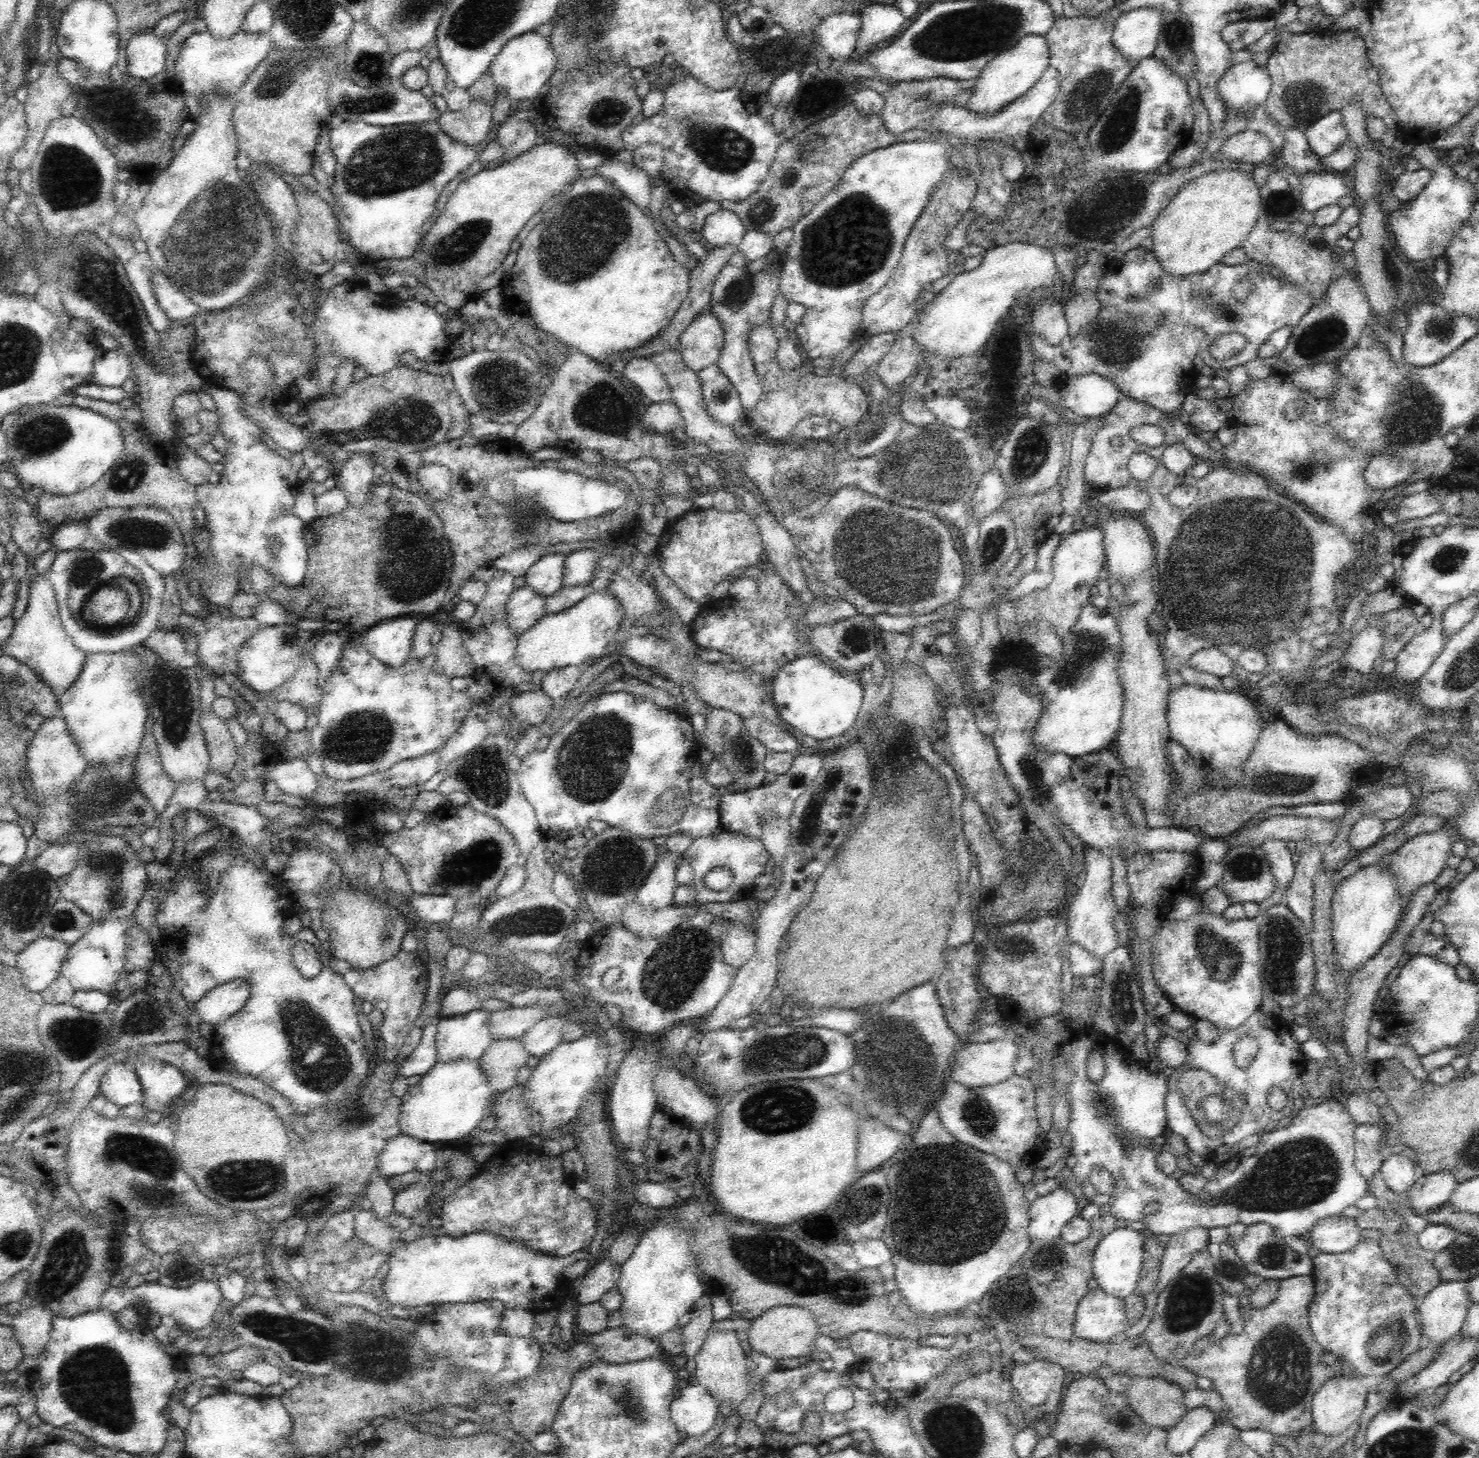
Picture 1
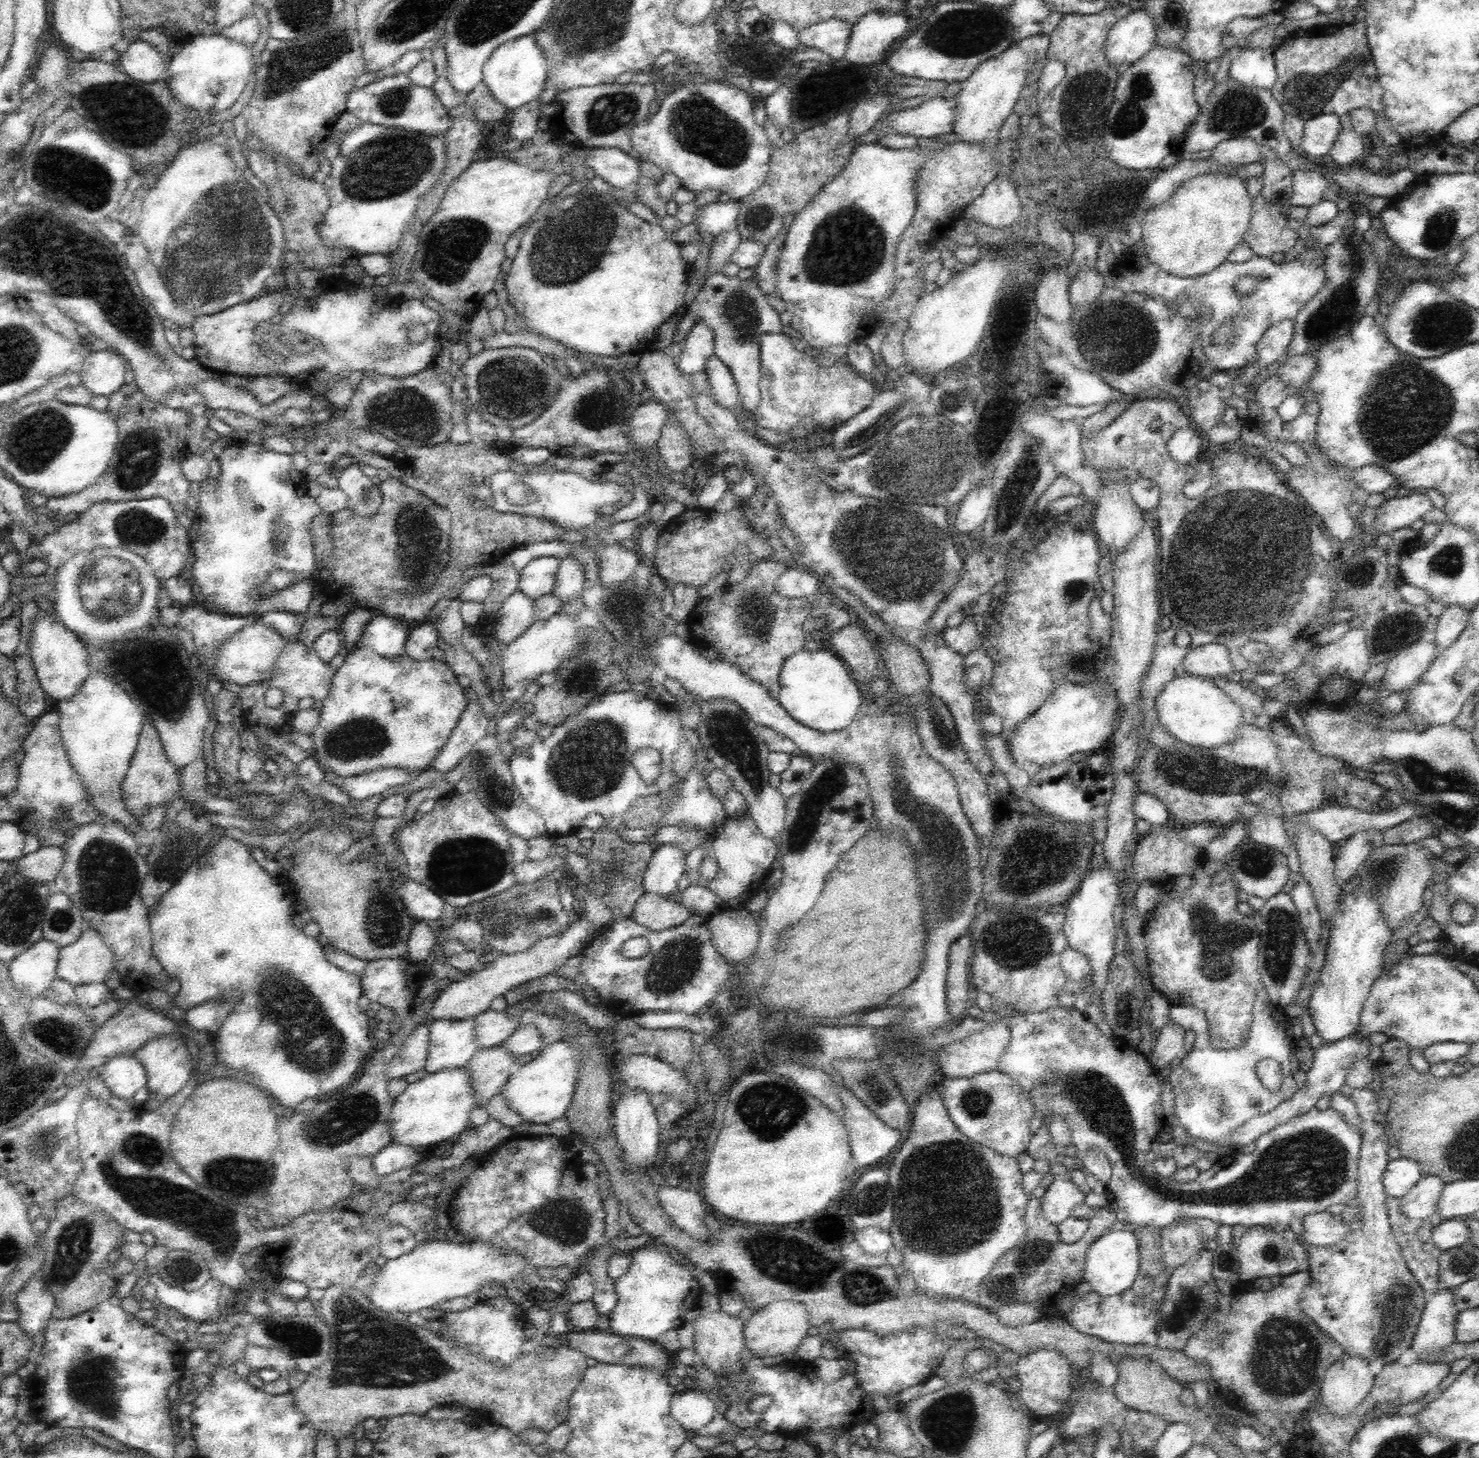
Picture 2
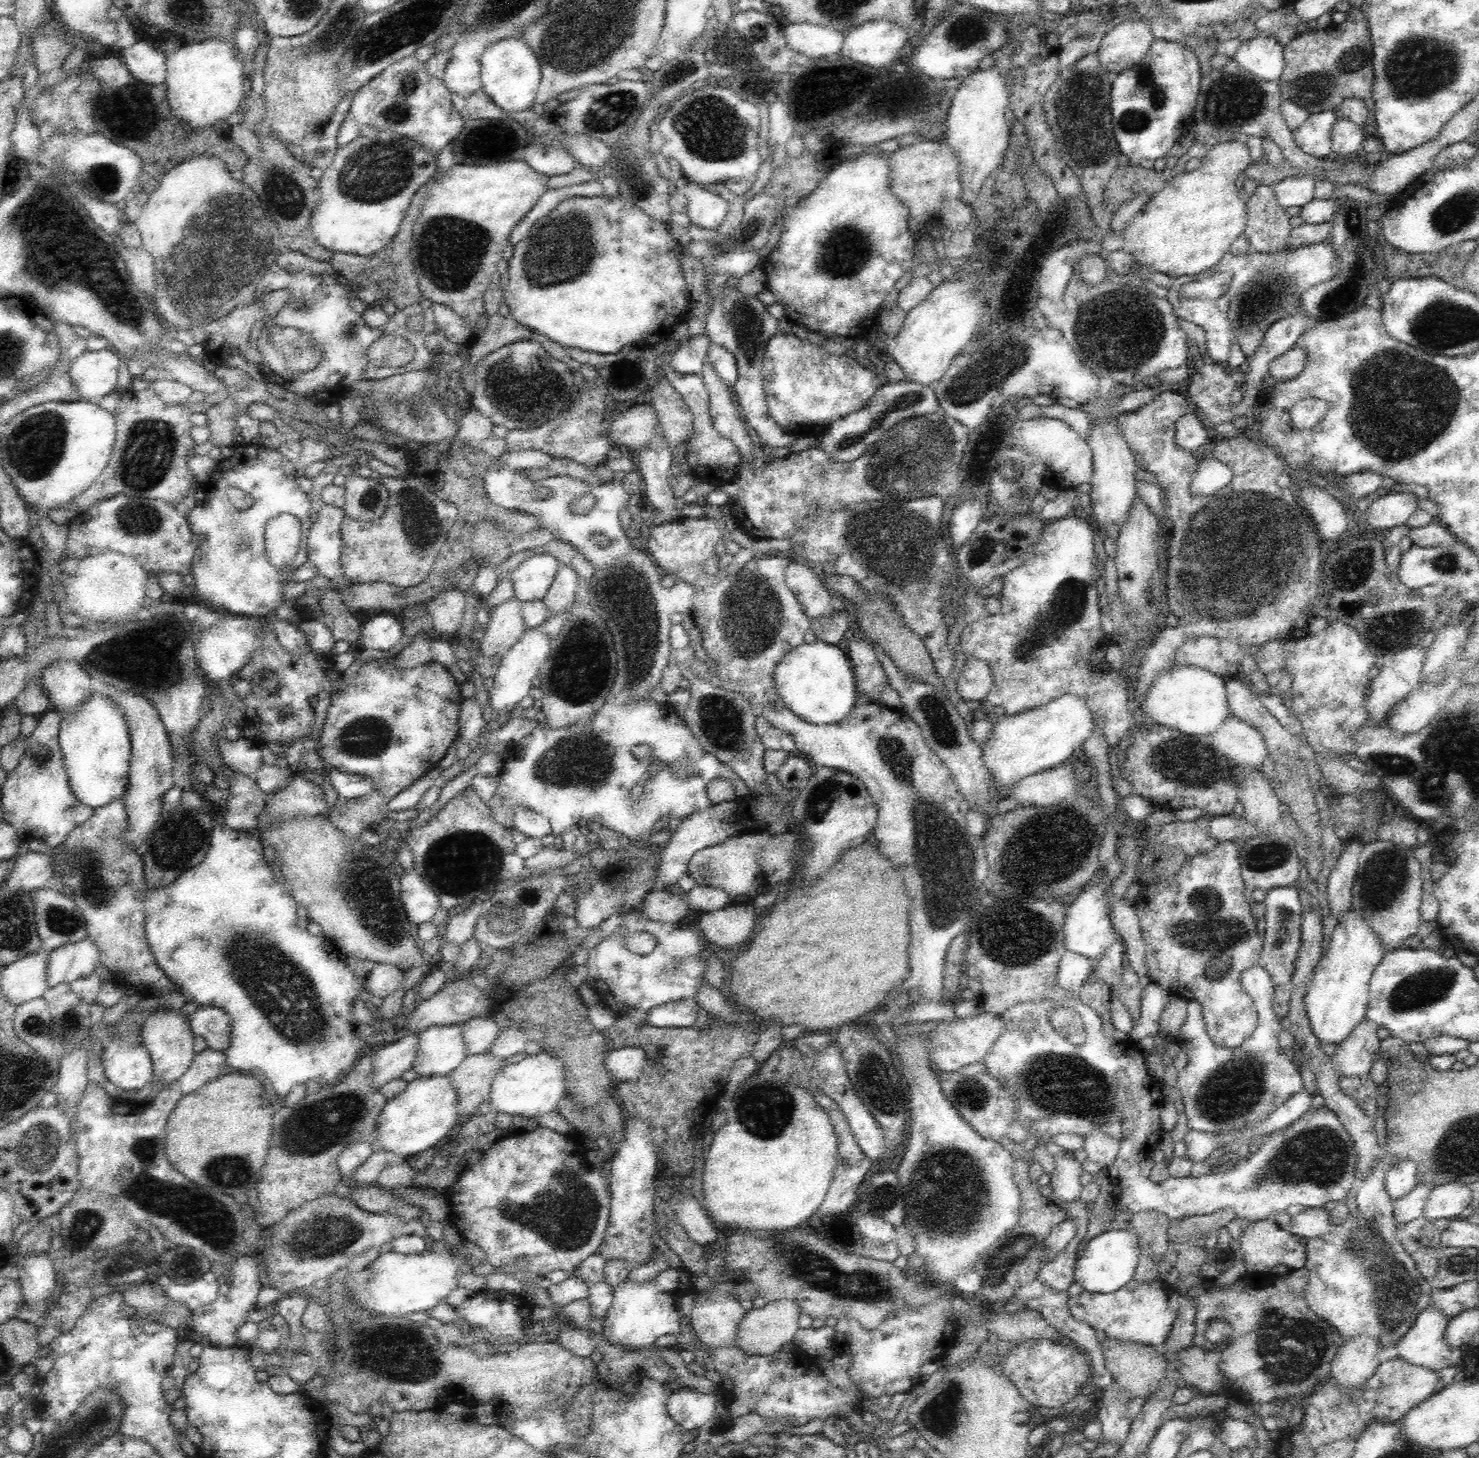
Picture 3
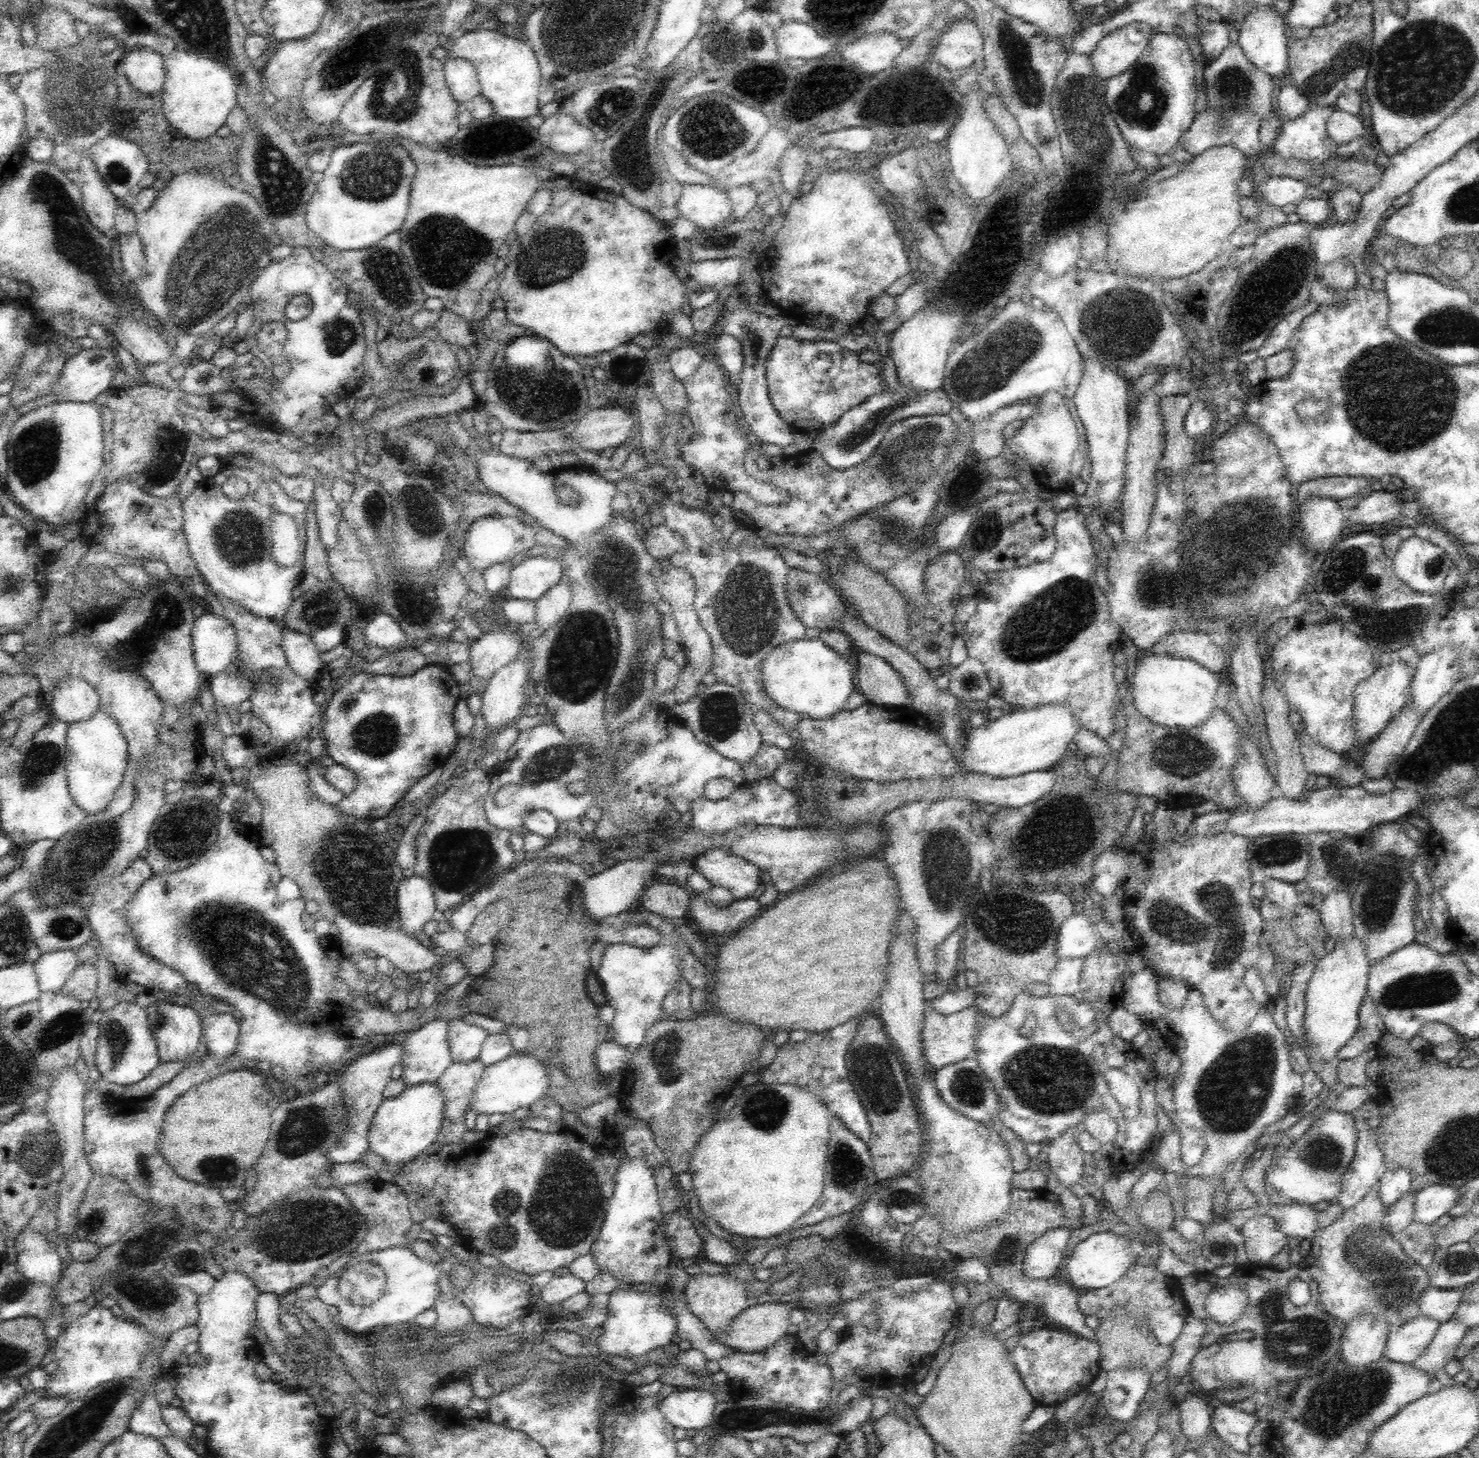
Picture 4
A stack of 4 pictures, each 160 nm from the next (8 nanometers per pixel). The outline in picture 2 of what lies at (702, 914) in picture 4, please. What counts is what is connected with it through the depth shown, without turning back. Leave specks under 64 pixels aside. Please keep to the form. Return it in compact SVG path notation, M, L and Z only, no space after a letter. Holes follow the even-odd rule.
M745 908L732 909L731 911L716 912L711 914L708 920L708 929L712 933L712 943L717 951L730 965L746 960L755 954L760 938L761 925L756 923L757 915L750 913Z

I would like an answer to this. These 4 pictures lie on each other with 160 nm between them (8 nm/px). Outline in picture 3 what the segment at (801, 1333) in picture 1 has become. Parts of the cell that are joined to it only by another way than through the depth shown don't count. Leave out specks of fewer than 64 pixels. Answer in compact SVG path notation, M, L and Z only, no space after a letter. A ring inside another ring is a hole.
M790 1299L777 1300L766 1304L763 1308L752 1307L740 1320L736 1330L735 1346L746 1355L770 1356L778 1353L781 1348L794 1341L798 1330L800 1307Z

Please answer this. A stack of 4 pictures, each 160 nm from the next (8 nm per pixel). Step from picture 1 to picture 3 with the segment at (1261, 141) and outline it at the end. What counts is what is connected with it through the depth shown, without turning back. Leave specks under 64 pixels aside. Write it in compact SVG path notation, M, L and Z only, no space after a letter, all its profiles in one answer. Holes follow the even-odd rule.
M1236 140L1232 142L1220 142L1220 144L1214 146L1210 152L1204 155L1204 158L1201 159L1200 168L1196 168L1196 170L1192 170L1192 172L1181 170L1180 176L1176 176L1174 180L1170 180L1170 182L1163 187L1164 190L1160 190L1160 194L1151 195L1147 203L1143 206L1143 210L1136 213L1129 220L1121 233L1122 237L1124 237L1123 251L1134 258L1135 267L1148 267L1149 269L1152 269L1153 272L1163 272L1170 277L1186 275L1191 279L1194 275L1202 275L1202 272L1212 268L1212 266L1218 263L1230 251L1230 246L1235 242L1234 240L1236 240L1236 237L1240 236L1245 230L1246 203L1240 199L1237 191L1244 176L1244 172L1246 172L1246 168L1251 166L1253 162L1252 157L1250 157L1250 150L1242 142Z

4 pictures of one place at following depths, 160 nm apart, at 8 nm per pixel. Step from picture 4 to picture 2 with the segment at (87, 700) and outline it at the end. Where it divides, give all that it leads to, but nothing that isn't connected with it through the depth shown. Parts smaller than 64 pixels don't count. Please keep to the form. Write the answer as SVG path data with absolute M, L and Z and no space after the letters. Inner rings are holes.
M44 610L40 611L36 624L32 626L29 641L32 663L36 668L39 683L47 696L52 696L59 701L76 694L91 673L88 644L66 628L57 616L48 614Z

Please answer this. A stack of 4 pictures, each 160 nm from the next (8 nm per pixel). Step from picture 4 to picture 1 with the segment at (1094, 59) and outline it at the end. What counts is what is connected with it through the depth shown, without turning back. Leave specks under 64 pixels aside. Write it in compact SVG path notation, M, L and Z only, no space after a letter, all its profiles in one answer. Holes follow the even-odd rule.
M1137 8L1120 13L1112 42L1126 59L1138 62L1153 56L1160 34L1160 12L1155 8Z

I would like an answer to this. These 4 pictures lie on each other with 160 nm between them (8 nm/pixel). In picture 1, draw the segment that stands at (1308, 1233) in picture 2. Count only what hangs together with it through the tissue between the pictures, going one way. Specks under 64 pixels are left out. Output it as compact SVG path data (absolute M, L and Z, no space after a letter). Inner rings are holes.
M1341 1215L1327 1217L1312 1227L1311 1246L1318 1248L1320 1252L1348 1252L1362 1239L1360 1231L1360 1227L1352 1218Z

